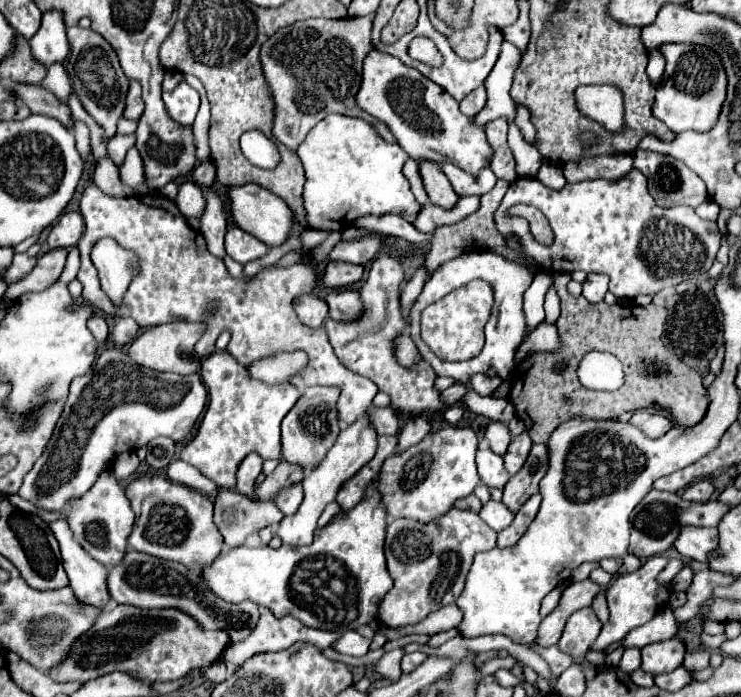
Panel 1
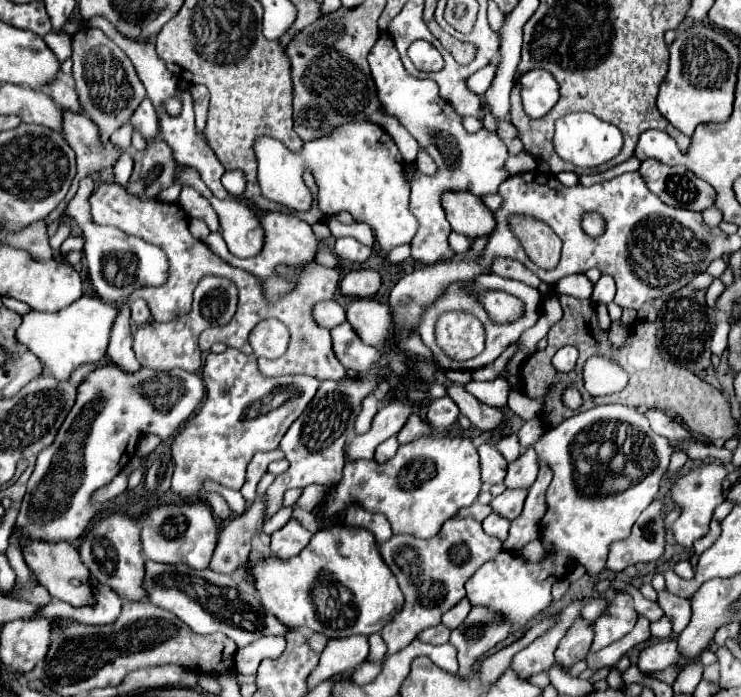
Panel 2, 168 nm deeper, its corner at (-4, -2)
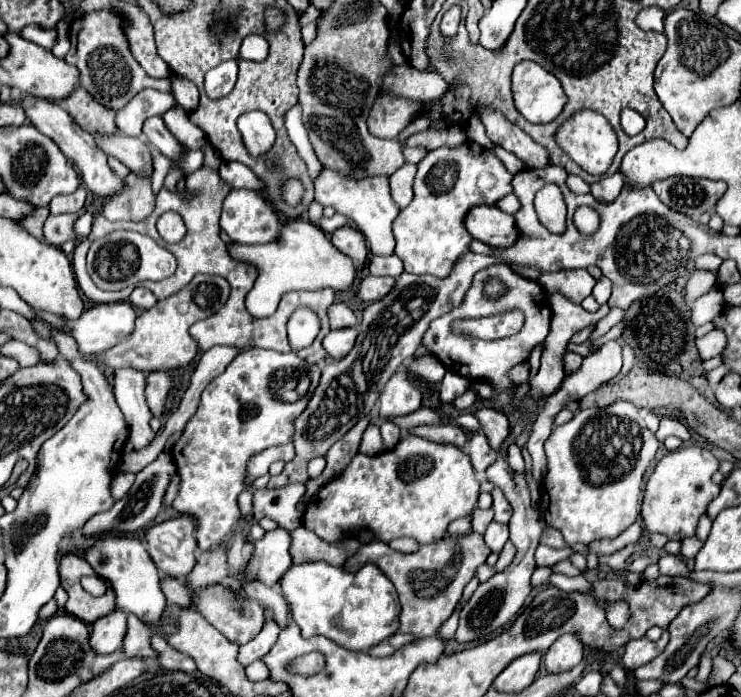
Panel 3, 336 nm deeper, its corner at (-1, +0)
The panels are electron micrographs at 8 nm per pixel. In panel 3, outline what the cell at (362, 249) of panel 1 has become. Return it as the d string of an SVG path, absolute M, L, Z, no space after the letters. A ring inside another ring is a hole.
M345 225L345 227L339 227L331 233L331 243L341 251L345 253L347 257L351 257L353 261L357 263L363 263L365 257L367 257L367 243L365 243L365 237L353 227L353 225Z

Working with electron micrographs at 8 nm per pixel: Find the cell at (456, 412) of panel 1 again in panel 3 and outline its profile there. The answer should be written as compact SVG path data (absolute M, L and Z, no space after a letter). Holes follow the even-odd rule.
M463 413L456 418L456 422L463 429L470 431L479 431L481 429L479 421L475 418L473 414Z

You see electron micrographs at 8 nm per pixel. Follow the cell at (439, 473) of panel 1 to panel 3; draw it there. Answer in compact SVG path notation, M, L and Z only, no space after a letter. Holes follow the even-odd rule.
M405 433L401 441L385 453L373 457L357 453L351 463L341 471L341 475L333 477L319 489L319 493L309 499L303 515L303 525L331 545L345 537L357 537L359 531L371 531L373 539L383 543L389 543L397 537L413 537L421 545L425 545L443 539L451 521L469 515L477 507L477 497L479 481L469 457L461 449L457 449L455 445L431 443L423 437Z

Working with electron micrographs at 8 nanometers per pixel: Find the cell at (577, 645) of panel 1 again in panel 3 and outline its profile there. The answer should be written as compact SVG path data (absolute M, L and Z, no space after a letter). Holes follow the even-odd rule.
M577 635L559 637L551 649L543 657L543 665L547 673L563 673L571 671L583 659L583 643L579 643Z

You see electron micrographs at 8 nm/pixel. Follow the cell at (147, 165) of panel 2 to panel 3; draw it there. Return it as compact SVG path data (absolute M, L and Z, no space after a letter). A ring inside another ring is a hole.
M129 173L127 183L131 183L131 187L127 187L123 195L115 195L115 199L105 201L103 205L103 215L109 221L143 221L155 207L151 179L139 179Z

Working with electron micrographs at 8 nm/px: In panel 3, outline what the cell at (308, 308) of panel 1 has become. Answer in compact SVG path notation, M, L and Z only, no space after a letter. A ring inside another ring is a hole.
M333 303L327 313L331 319L331 329L345 329L345 327L357 327L359 325L357 315L345 303Z

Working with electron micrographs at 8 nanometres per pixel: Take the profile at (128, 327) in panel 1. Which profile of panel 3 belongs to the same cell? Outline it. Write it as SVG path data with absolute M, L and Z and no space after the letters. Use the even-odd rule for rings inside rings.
M145 287L133 289L129 301L131 301L135 307L139 307L139 309L151 309L151 307L157 303L155 295L153 295L149 289L145 289Z

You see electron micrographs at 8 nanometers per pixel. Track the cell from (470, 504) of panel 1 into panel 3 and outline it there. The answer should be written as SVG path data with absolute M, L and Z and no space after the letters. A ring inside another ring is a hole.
M475 509L473 511L473 531L483 535L487 525L493 521L493 511L491 509Z

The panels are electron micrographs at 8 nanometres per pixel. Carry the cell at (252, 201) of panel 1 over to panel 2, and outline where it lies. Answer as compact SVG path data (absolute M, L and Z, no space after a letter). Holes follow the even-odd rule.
M262 211L260 215L260 223L264 229L264 249L260 255L256 255L254 259L239 259L230 253L227 245L219 232L211 232L205 243L210 247L212 252L216 253L222 260L226 261L234 267L242 267L244 271L250 271L252 275L256 275L258 279L264 281L264 291L266 291L266 299L268 301L276 301L278 297L282 297L284 293L288 293L292 289L292 283L288 283L282 277L276 277L274 267L284 263L290 267L298 267L306 261L314 261L316 249L320 247L320 243L316 241L312 227L308 223L304 223L302 219L290 215L290 213L282 213L282 211Z

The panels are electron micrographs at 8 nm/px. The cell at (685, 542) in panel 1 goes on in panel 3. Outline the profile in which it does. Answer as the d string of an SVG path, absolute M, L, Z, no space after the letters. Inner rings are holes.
M679 447L677 451L663 455L657 461L643 491L641 517L643 517L645 531L663 533L675 541L693 537L699 517L705 513L707 505L721 491L721 487L711 481L717 469L719 469L719 461L711 455L709 449L703 447Z

